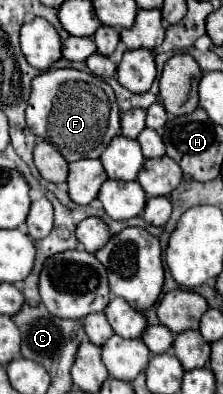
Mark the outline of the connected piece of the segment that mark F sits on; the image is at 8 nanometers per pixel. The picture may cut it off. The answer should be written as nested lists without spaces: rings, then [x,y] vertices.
[[[48,69],[32,79],[26,123],[38,139],[52,143],[66,161],[98,159],[112,137],[120,135],[120,109],[112,87],[102,77],[76,69]]]

